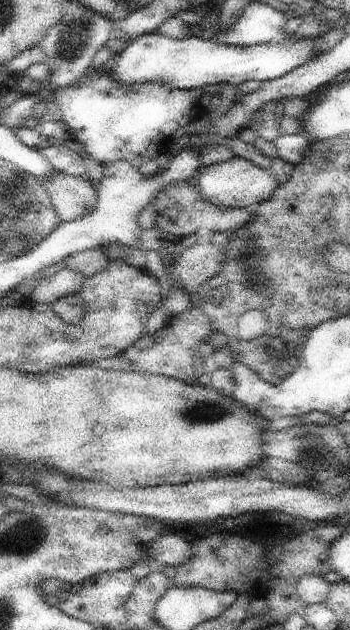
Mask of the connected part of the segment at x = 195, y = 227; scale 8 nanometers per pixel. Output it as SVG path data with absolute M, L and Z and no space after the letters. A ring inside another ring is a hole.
M181 181L161 189L156 196L155 206L157 211L156 226L162 230L166 241L181 241L184 237L195 234L200 228L229 234L243 228L254 219L254 209L230 209L213 205L200 195L194 181Z

